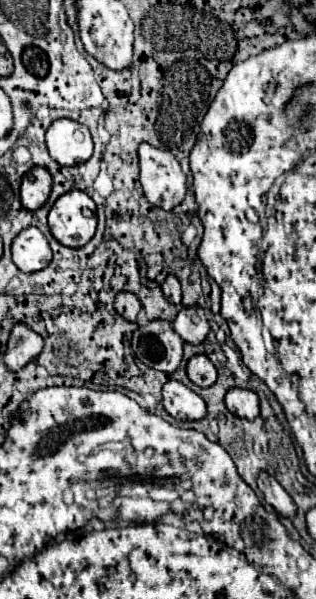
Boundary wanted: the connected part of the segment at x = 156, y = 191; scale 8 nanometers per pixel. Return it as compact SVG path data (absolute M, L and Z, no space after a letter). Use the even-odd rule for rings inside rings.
M140 144L140 184L152 206L174 210L186 198L186 174L180 162L166 150Z

